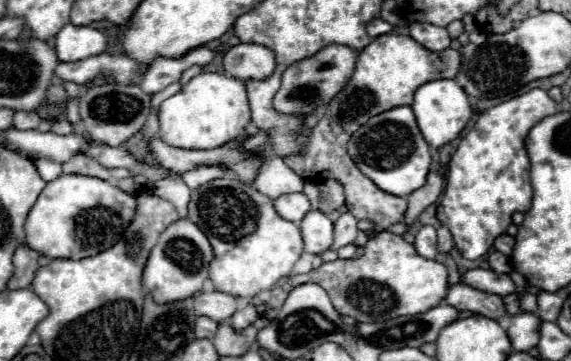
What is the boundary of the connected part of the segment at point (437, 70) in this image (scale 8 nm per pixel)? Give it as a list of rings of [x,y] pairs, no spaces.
[[[388,33],[376,37],[368,47],[364,47],[364,51],[360,51],[352,77],[342,87],[342,91],[328,103],[328,109],[312,127],[310,135],[306,137],[302,153],[284,157],[284,163],[302,179],[312,181],[320,181],[324,171],[328,171],[336,181],[344,185],[348,211],[356,219],[372,221],[376,231],[386,231],[390,225],[404,221],[408,199],[378,189],[350,159],[346,151],[348,139],[370,117],[380,115],[392,107],[412,105],[412,95],[420,85],[434,79],[454,79],[458,69],[460,69],[460,53],[454,49],[434,53],[420,47],[420,43],[416,43],[410,35]]]

